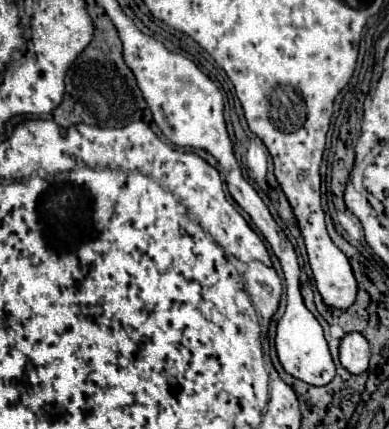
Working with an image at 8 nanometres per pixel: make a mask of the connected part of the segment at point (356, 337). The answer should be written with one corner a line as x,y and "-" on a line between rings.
347,333
341,339
339,361
353,375
365,373
369,367
369,343
367,343
367,339
361,333

